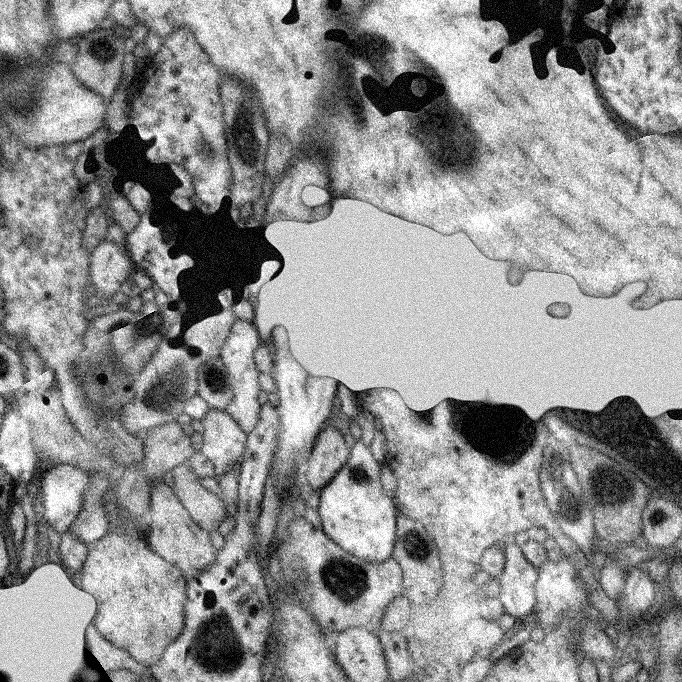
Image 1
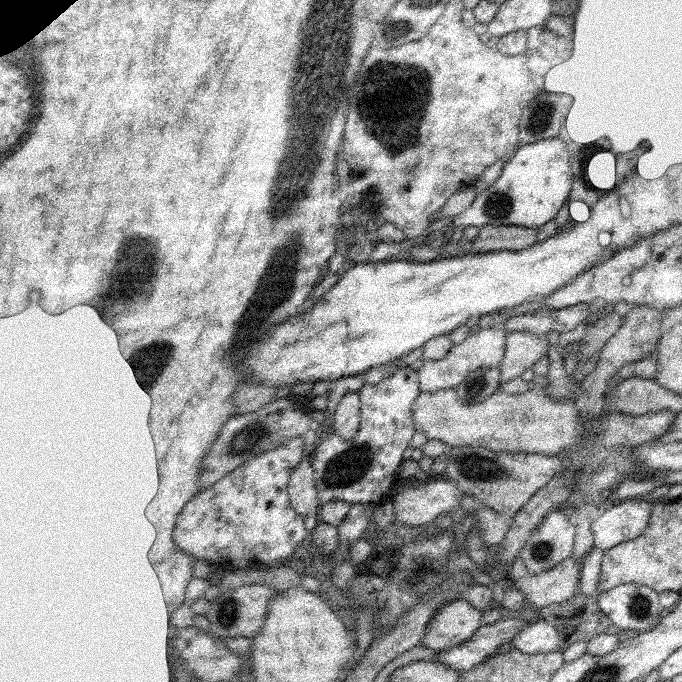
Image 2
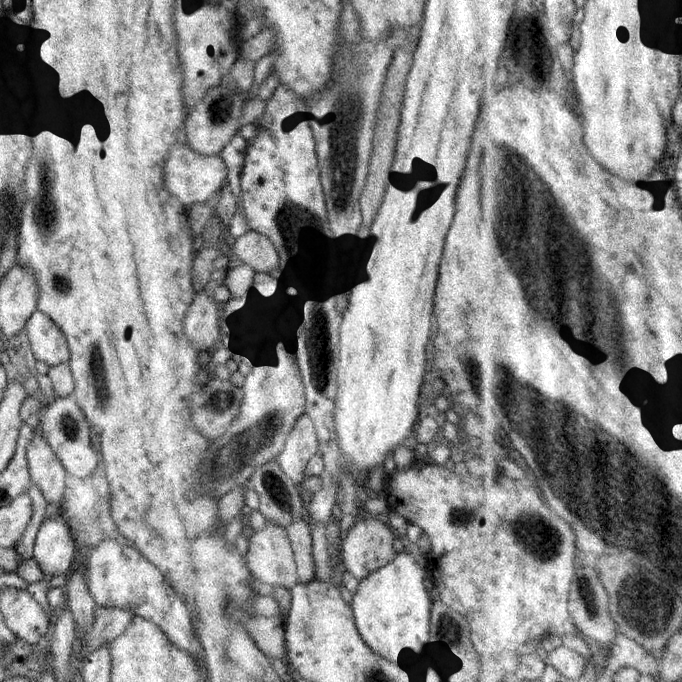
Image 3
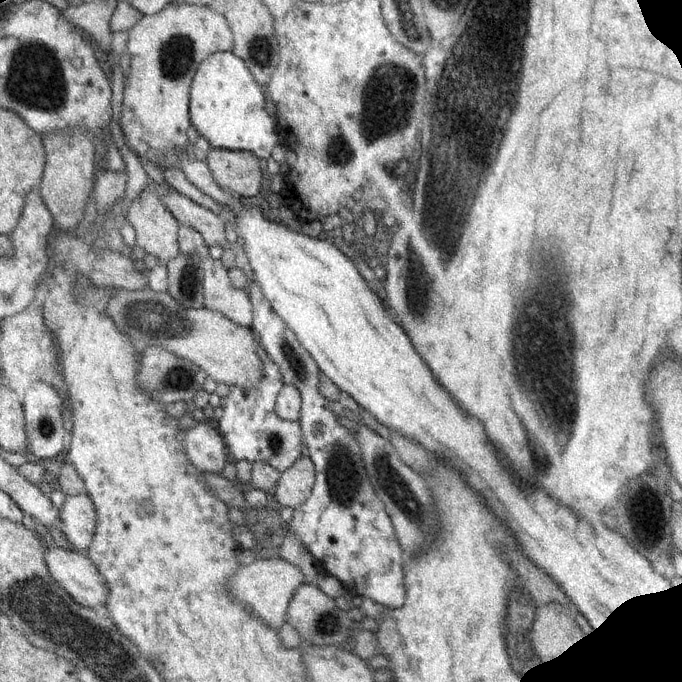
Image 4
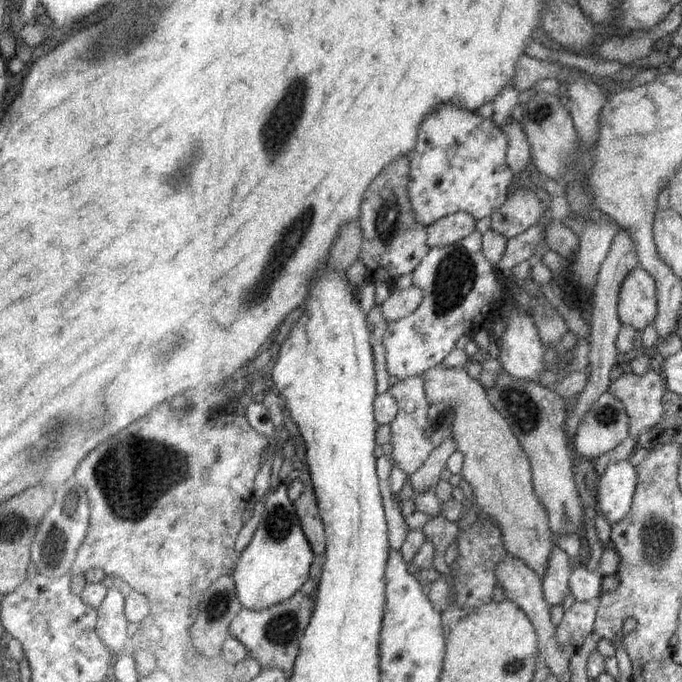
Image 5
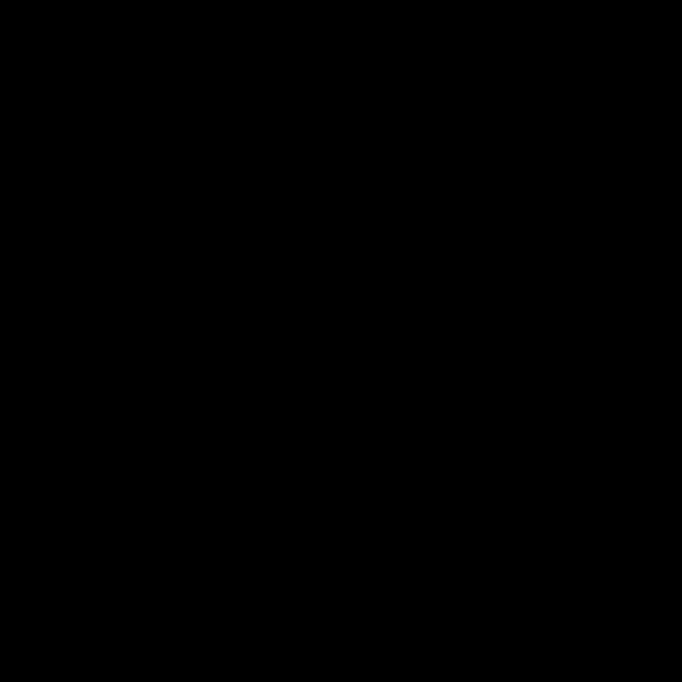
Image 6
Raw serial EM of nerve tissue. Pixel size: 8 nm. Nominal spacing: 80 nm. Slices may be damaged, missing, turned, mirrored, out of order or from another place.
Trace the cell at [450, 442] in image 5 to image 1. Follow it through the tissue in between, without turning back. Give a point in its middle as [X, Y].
[224, 443]

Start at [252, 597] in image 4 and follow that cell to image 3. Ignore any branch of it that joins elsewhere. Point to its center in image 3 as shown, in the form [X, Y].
[193, 179]

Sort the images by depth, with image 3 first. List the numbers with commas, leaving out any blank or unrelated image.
3, 4, 1, 2, 5

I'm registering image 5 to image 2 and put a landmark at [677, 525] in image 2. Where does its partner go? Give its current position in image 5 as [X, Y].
[642, 551]

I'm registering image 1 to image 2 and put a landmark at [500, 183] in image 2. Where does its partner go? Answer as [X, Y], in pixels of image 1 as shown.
[377, 483]

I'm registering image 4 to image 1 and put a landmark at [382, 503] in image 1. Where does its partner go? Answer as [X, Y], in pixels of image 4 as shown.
[255, 100]

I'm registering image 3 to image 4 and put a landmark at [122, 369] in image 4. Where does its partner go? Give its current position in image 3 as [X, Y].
[167, 441]

